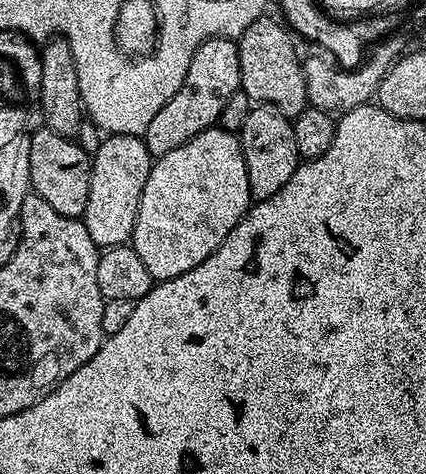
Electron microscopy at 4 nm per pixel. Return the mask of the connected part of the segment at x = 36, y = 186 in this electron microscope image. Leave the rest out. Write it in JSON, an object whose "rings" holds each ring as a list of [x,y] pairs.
{"rings":[[[39,127],[36,133],[30,134],[29,143],[29,179],[30,188],[53,211],[66,217],[82,218],[85,203],[89,203],[89,183],[91,182],[92,156],[82,150],[77,140],[65,135],[57,135],[57,131]]]}

